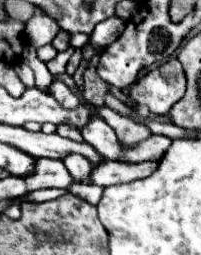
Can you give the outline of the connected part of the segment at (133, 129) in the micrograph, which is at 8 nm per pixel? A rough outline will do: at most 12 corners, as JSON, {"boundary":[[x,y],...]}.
{"boundary":[[109,108],[98,114],[116,131],[124,149],[150,135],[142,120]]}

